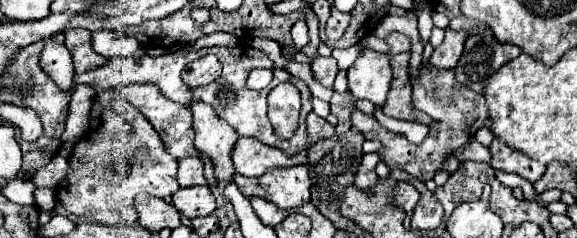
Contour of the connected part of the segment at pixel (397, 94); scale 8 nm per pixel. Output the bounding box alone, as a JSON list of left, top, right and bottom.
[383,53,431,125]

